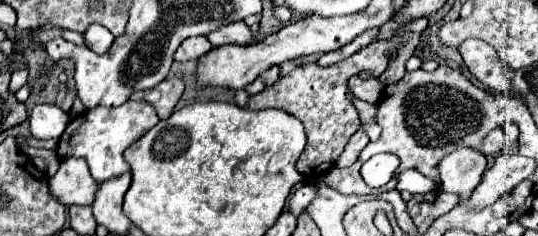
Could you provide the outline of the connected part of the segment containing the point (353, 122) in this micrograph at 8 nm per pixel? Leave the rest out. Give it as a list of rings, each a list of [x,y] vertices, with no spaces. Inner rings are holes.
[[[397,35],[390,40],[377,40],[371,46],[359,50],[357,54],[353,54],[333,66],[327,66],[327,68],[323,68],[319,64],[297,66],[287,76],[281,76],[273,86],[251,96],[247,108],[249,110],[279,108],[279,110],[285,110],[287,114],[295,116],[297,120],[301,120],[301,124],[305,126],[307,144],[297,160],[297,172],[311,180],[321,178],[335,164],[337,156],[343,152],[349,138],[361,128],[359,114],[357,114],[355,106],[351,104],[351,92],[347,90],[347,80],[359,72],[369,72],[369,74],[375,74],[375,78],[379,78],[381,72],[385,72],[385,68],[391,62],[391,56],[393,56],[391,50],[397,50],[396,45],[402,40],[406,40],[406,38]]]

